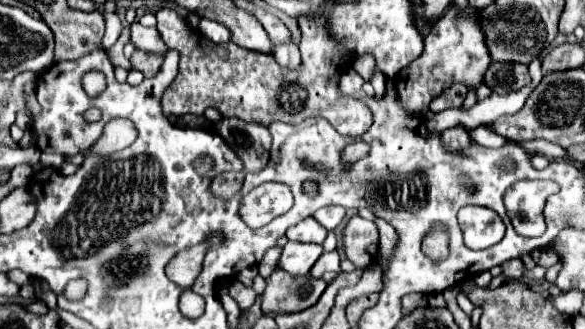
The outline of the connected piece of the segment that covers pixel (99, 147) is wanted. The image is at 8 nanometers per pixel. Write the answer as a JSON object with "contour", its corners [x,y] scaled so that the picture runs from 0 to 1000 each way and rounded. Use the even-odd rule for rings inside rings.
{"contour":[[[191,362],[179,380],[173,422],[159,441],[162,465],[197,465],[231,422],[231,386],[221,362]]]}

